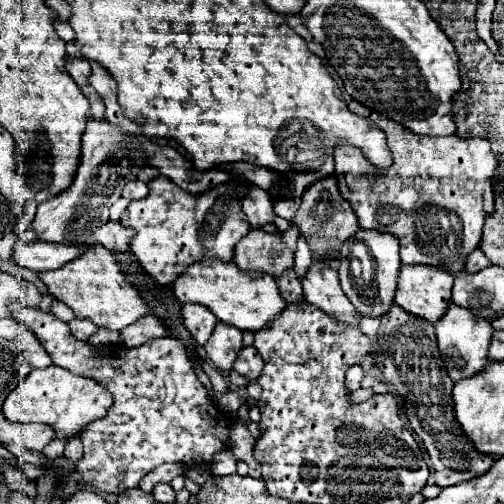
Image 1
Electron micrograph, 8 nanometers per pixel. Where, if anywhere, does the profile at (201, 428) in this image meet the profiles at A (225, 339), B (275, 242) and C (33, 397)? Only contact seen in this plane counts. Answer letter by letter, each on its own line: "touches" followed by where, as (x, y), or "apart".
A: apart
B: apart
C: touches (93, 380)

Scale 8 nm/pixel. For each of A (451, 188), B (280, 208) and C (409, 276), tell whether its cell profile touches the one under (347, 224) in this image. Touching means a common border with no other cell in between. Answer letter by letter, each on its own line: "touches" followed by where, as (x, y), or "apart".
A: touches (352, 209)
B: touches (297, 209)
C: apart

